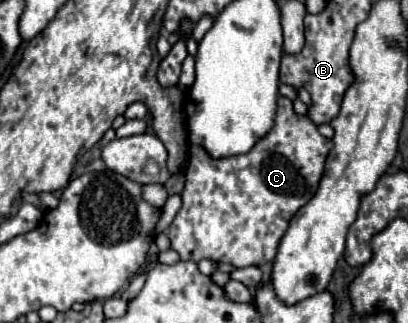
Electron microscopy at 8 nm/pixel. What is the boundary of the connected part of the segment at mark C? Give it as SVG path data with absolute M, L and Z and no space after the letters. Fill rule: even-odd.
M280 96L272 130L260 138L254 148L240 156L212 158L202 146L190 146L190 160L184 172L182 208L168 228L170 248L180 254L180 260L198 262L202 258L228 262L236 268L262 266L274 260L280 238L284 236L290 218L316 194L316 188L324 176L326 158L332 142L324 138L316 124L308 116L298 116L292 108L292 100Z

